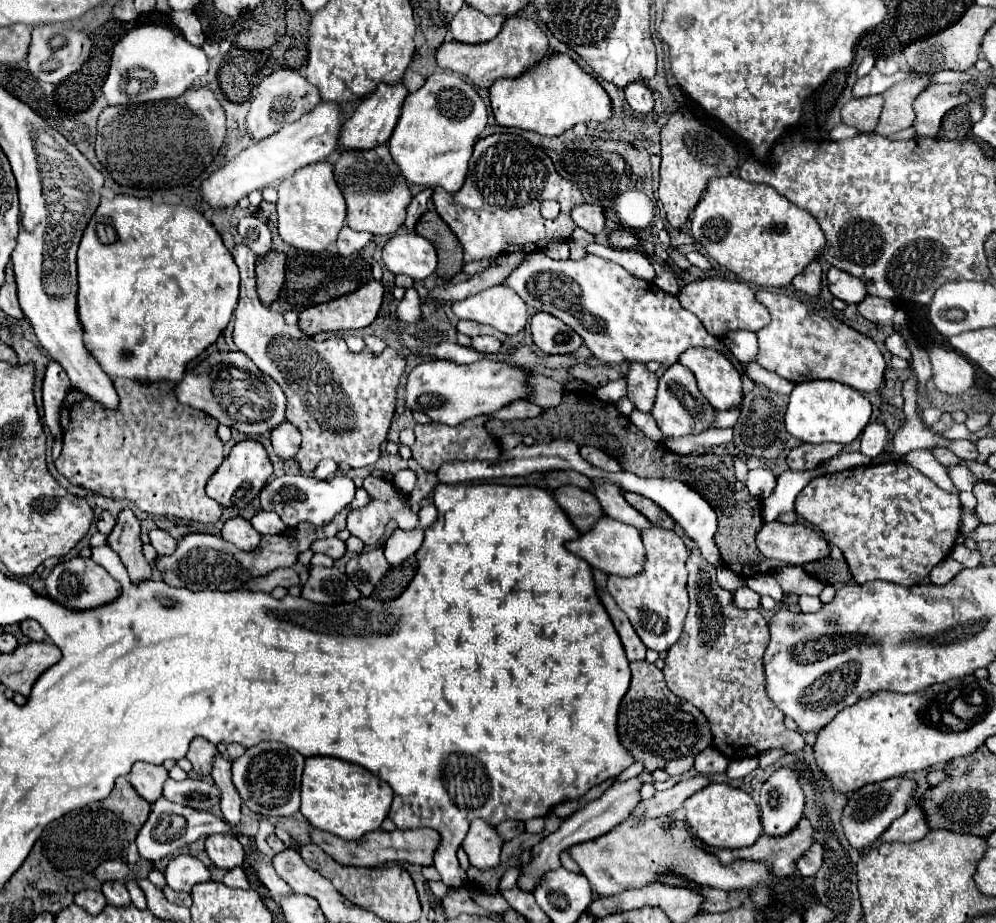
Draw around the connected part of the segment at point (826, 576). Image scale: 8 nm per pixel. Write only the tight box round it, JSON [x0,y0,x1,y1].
[803,558,851,584]

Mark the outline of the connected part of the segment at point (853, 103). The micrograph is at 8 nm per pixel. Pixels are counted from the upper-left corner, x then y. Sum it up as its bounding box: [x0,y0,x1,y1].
[841,96,883,132]

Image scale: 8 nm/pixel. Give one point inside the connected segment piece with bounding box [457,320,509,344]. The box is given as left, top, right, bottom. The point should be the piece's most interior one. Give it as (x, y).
(472, 329)

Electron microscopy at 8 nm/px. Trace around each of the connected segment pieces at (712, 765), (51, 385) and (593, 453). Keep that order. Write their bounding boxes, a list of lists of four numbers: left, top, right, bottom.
[[695,746,729,776],[43,362,71,440],[579,446,621,472]]

